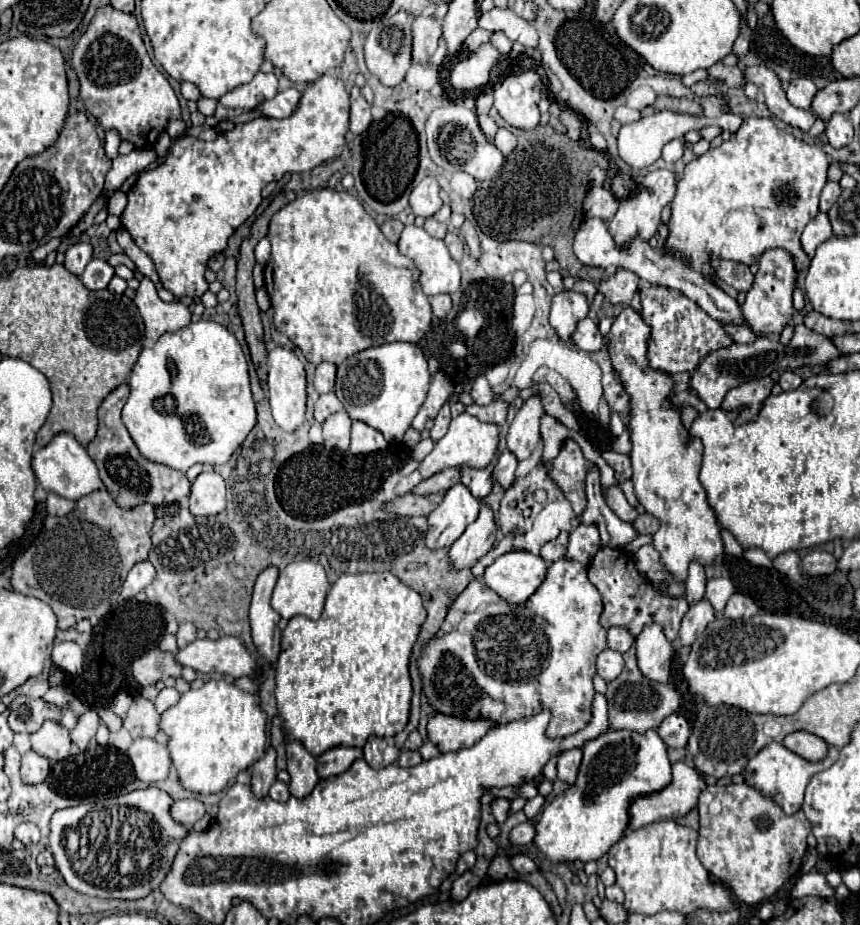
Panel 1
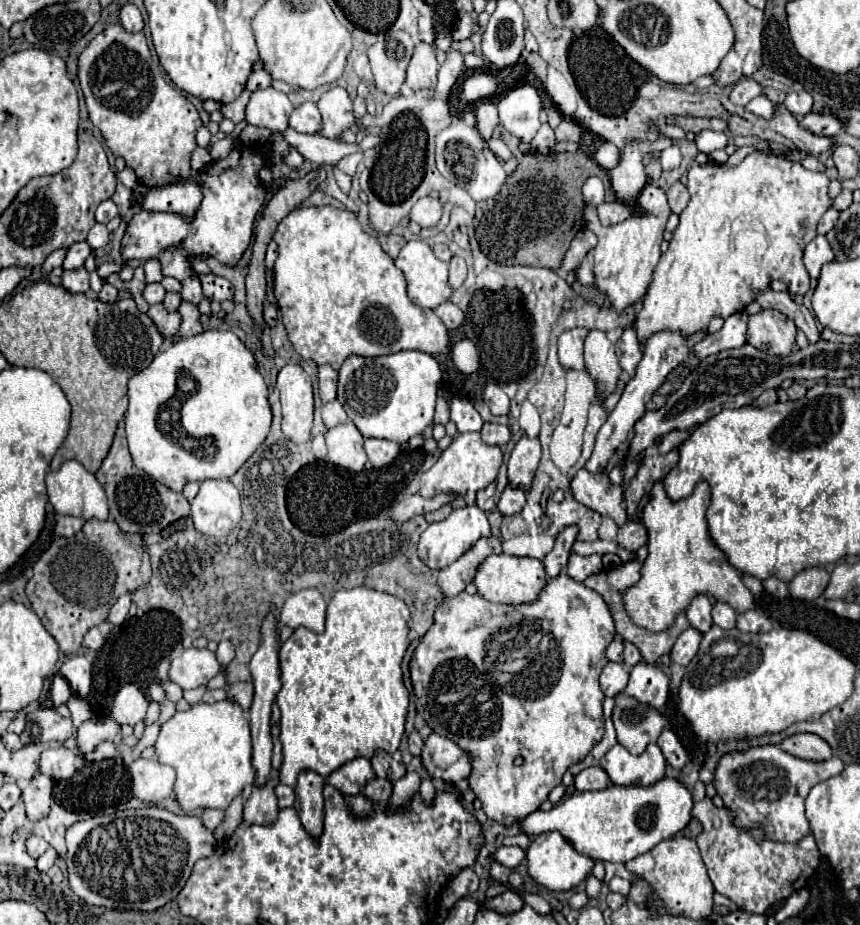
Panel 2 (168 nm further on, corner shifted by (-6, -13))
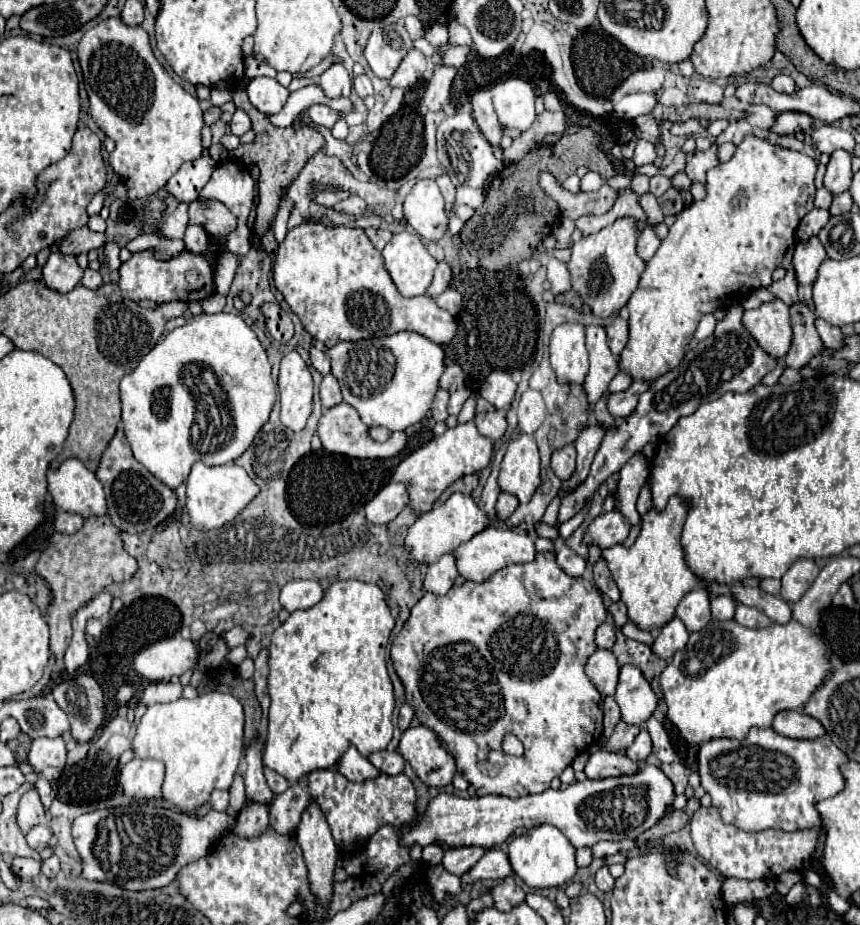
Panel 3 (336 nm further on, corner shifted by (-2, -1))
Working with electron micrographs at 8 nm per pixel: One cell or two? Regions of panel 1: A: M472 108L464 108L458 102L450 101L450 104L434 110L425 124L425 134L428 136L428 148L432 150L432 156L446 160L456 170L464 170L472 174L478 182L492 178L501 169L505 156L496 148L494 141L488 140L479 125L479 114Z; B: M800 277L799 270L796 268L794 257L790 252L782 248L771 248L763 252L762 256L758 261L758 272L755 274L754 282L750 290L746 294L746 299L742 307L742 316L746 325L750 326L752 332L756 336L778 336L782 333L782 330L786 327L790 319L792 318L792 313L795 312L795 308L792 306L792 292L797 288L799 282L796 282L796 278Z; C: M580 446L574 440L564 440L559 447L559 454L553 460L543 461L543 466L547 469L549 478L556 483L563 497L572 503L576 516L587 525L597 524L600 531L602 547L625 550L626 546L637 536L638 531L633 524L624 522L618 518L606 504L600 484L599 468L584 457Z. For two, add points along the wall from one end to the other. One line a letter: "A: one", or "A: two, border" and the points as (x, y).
A: one
B: one
C: two, border (594, 464), (584, 482), (586, 507), (578, 516)

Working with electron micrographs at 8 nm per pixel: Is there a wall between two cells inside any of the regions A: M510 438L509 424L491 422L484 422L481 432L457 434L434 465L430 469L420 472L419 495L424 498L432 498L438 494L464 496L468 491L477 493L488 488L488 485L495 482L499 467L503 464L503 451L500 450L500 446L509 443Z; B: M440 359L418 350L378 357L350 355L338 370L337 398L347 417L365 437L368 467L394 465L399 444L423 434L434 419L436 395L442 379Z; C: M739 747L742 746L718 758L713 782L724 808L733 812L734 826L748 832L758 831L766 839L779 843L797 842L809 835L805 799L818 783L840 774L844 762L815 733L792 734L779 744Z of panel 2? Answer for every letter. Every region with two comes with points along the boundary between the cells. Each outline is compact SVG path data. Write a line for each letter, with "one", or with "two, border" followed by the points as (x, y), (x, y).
A: two, border (481, 432), (480, 437), (487, 444), (499, 446)
B: two, border (365, 438), (386, 438), (398, 444)
C: two, border (779, 744), (787, 752), (808, 760), (823, 760), (834, 755)

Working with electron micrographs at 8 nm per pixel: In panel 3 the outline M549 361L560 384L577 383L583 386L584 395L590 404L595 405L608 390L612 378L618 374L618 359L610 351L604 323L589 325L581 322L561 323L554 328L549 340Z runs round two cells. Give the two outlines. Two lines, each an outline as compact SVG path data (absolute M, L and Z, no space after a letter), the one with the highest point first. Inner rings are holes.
M584 321L561 323L549 340L549 361L560 384L583 386L589 371L589 354L585 347Z
M586 323L585 347L589 354L589 371L583 384L583 392L587 401L595 405L621 369L617 357L610 351L604 323Z

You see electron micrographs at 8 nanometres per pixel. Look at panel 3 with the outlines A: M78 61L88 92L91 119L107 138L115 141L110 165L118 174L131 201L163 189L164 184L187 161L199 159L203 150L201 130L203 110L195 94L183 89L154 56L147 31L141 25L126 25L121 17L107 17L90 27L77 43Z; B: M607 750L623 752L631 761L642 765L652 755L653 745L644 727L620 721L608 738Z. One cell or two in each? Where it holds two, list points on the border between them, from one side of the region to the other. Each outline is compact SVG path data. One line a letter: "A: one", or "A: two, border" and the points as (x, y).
A: one
B: two, border (642, 727), (633, 741), (622, 751)

